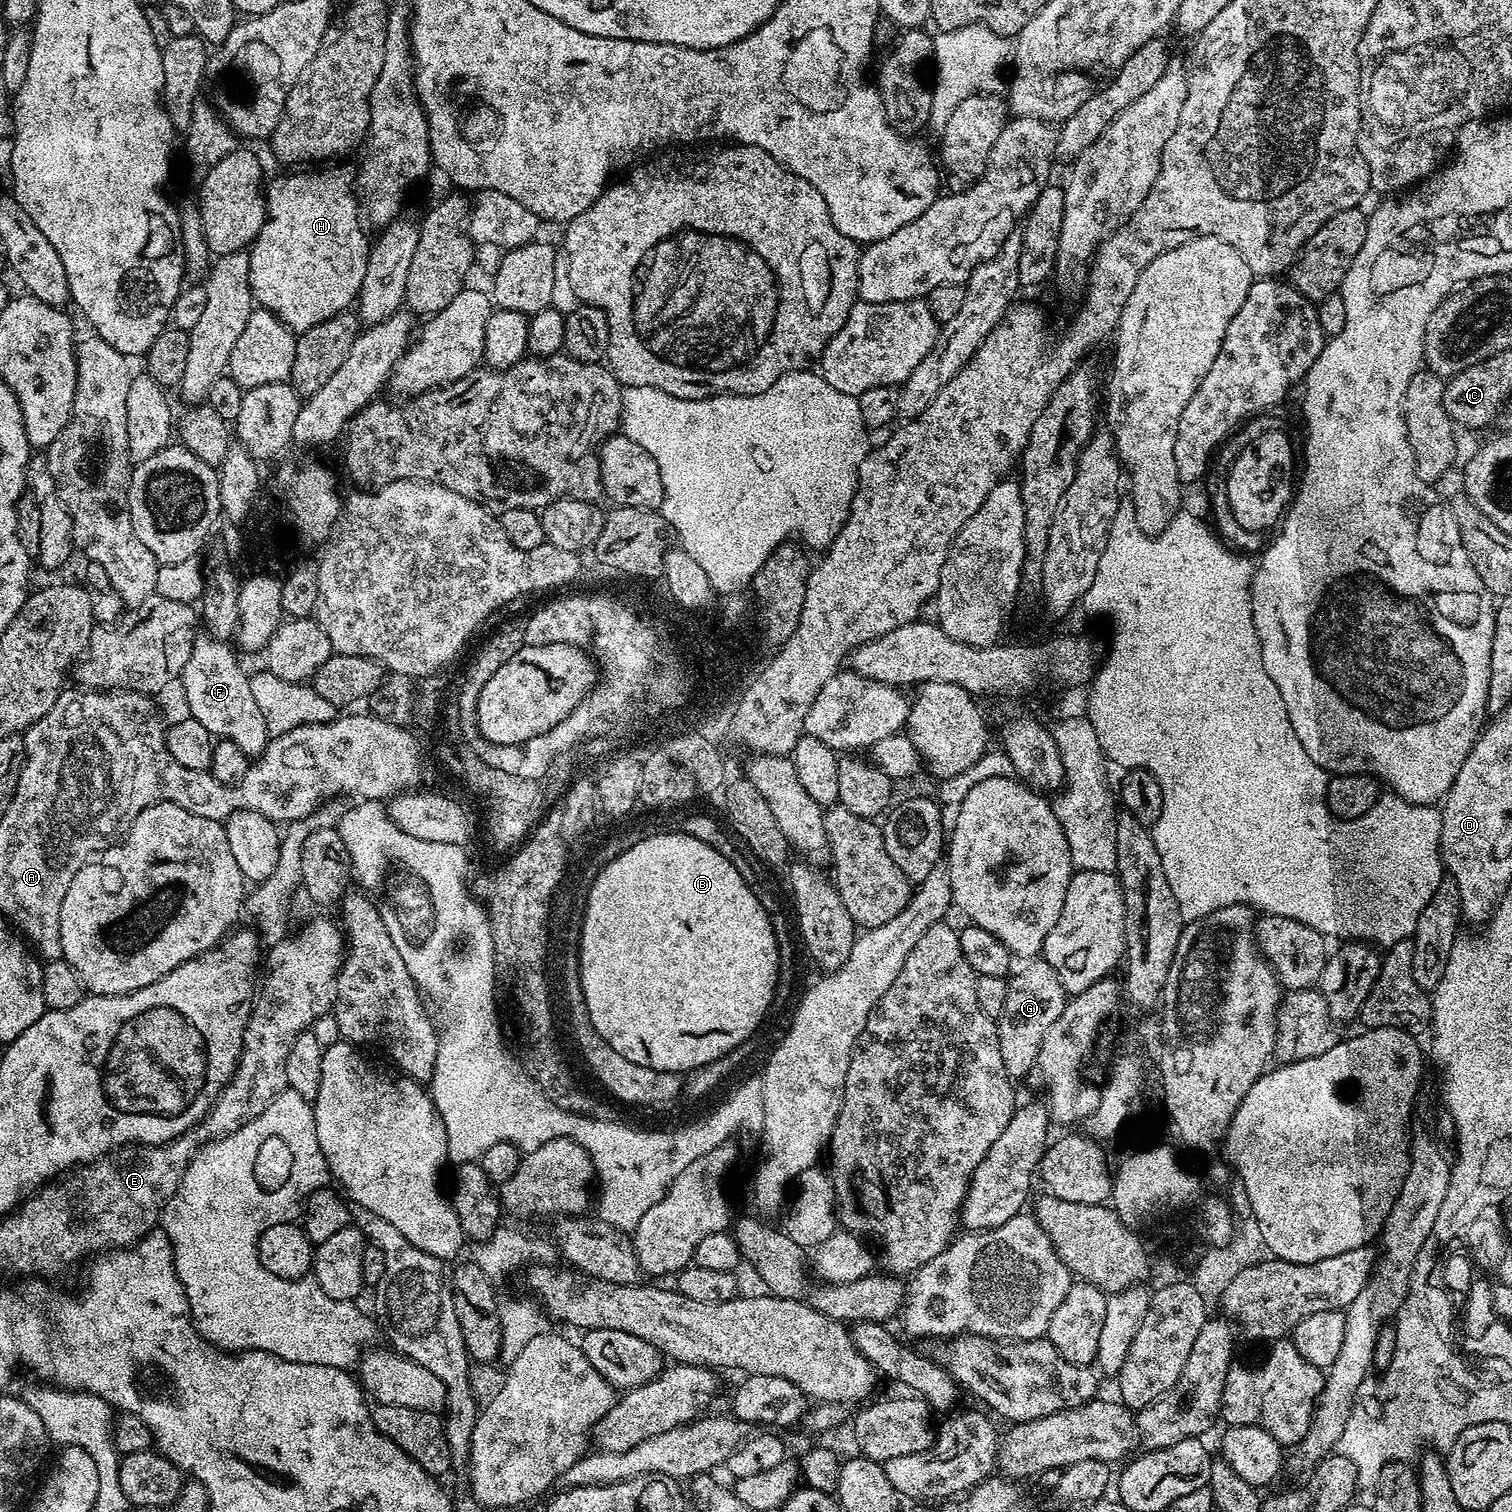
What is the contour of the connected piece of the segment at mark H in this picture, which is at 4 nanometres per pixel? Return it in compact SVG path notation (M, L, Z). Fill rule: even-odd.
M320 166L317 172L308 172L312 170L292 170L289 176L280 176L276 181L269 183L266 188L266 199L268 209L262 222L262 230L256 235L247 249L250 258L250 290L252 291L253 301L259 307L272 312L286 327L291 328L293 332L299 334L310 330L310 326L318 326L318 322L326 322L326 318L334 318L334 314L347 312L353 307L357 299L362 280L365 277L367 260L370 249L370 238L364 233L365 225L362 223L362 205L358 199L357 189L354 187L354 176L348 172L343 172L336 166Z

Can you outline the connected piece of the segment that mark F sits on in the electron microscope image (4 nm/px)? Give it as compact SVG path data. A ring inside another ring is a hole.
M207 634L197 635L194 646L190 650L190 658L180 676L179 683L184 684L184 700L188 703L187 715L193 716L214 738L229 740L238 746L250 758L260 757L270 739L266 730L266 722L262 718L262 710L258 710L258 702L254 702L254 690L249 673L244 673L242 665L236 661L234 653L228 649L229 645L223 640L215 640Z

